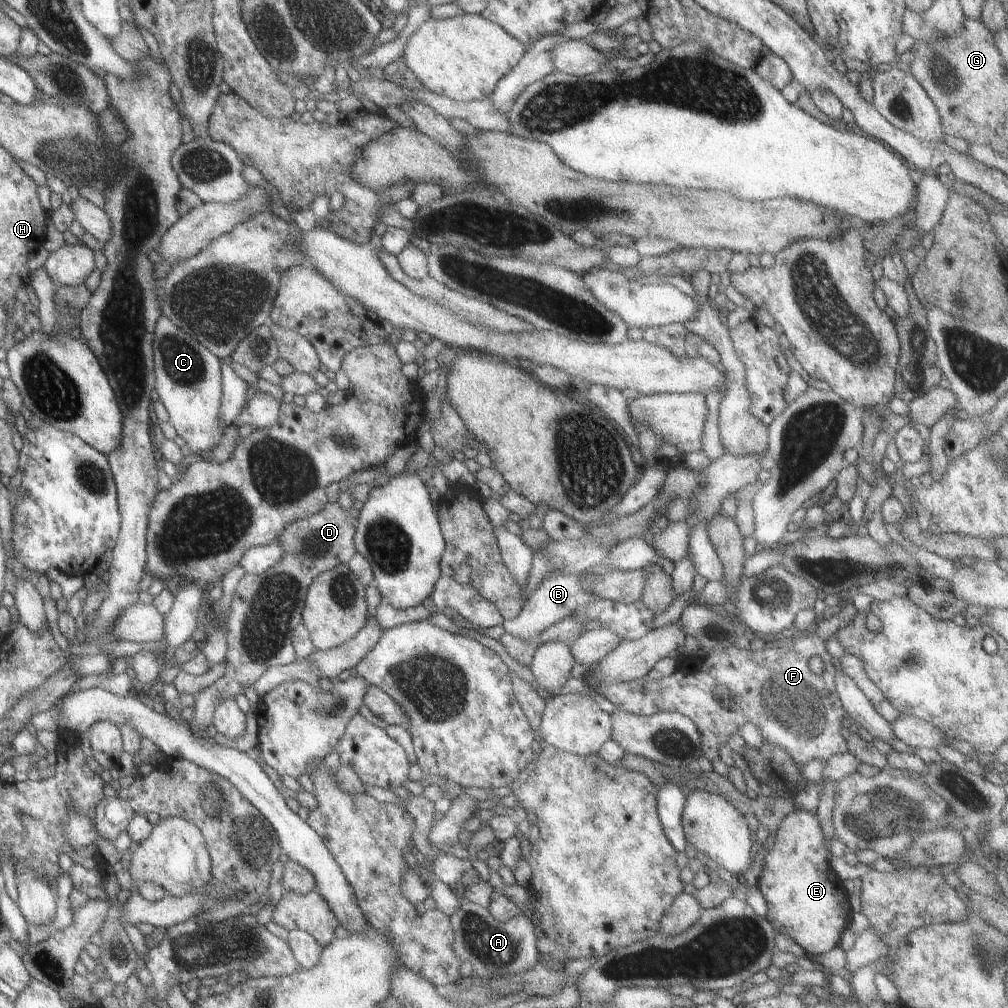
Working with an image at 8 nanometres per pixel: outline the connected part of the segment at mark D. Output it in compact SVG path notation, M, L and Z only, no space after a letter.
M326 501L325 506L318 510L317 514L293 520L289 526L285 526L285 530L281 530L281 534L274 540L283 550L283 556L277 564L273 564L271 568L267 568L260 575L247 574L237 582L237 586L233 588L225 620L225 672L212 684L207 685L204 690L195 694L191 720L185 722L195 736L203 737L205 735L205 728L209 726L211 716L213 716L213 706L217 704L219 698L235 698L237 694L243 694L246 688L253 686L257 679L262 678L261 674L267 668L288 664L296 660L292 647L292 630L294 626L300 624L300 614L306 590L313 582L313 578L319 576L321 572L331 570L340 564L346 564L353 556L356 551L352 541L353 520L357 517L357 512L352 507L343 508L337 502Z

